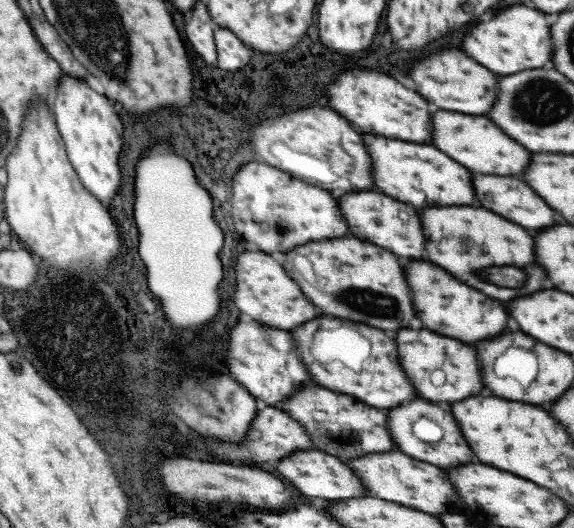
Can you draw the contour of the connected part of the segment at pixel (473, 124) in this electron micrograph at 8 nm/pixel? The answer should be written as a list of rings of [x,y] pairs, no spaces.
[[[435,111],[431,113],[431,143],[441,153],[447,153],[453,161],[463,165],[475,173],[491,173],[491,175],[517,175],[527,167],[529,151],[511,141],[505,133],[501,133],[489,119],[473,117],[463,113],[447,113]]]

